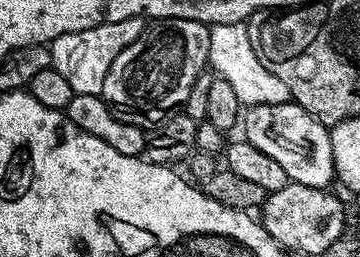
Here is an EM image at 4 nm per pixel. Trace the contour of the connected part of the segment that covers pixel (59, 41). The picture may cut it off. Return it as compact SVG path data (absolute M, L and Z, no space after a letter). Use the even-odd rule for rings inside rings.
M132 16L123 18L123 22L106 22L99 26L91 26L91 30L75 30L71 34L59 34L59 38L55 38L53 43L48 45L52 67L59 70L59 74L63 74L73 93L101 96L103 82L107 82L107 70L111 70L111 62L115 62L115 58L119 58L119 54L123 54L123 50L131 46L131 42L135 42L135 38L139 38L139 34L143 34L146 27L146 17Z

